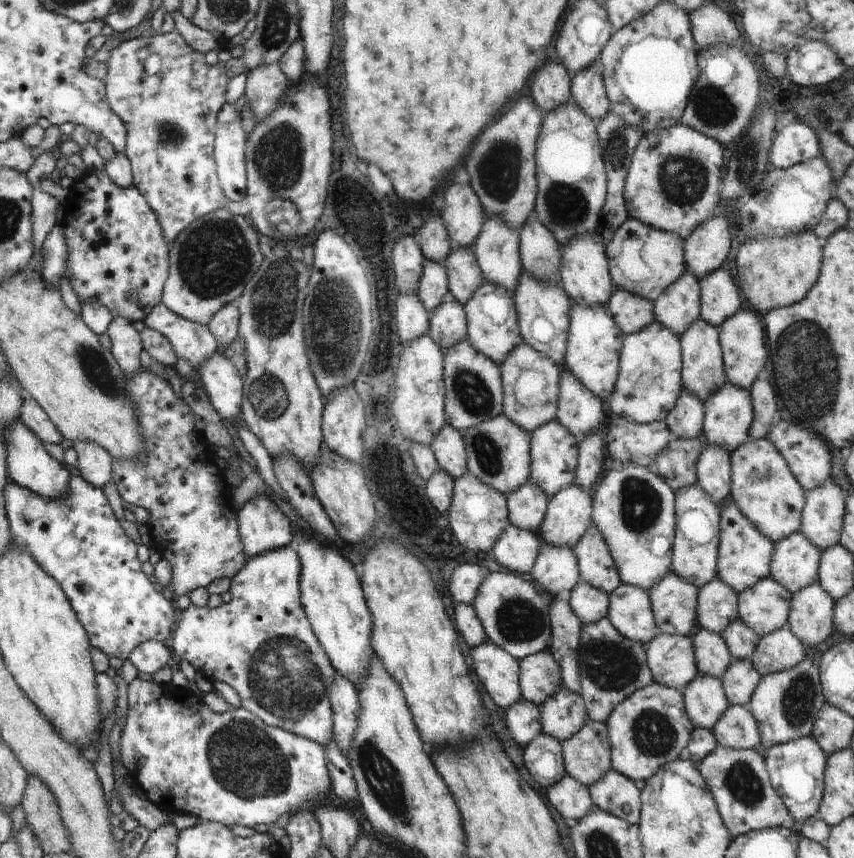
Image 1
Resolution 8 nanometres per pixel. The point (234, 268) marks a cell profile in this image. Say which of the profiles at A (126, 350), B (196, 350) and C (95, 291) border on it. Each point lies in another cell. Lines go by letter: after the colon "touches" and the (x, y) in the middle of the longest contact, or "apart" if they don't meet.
A: apart
B: touches (179, 315)
C: touches (167, 272)

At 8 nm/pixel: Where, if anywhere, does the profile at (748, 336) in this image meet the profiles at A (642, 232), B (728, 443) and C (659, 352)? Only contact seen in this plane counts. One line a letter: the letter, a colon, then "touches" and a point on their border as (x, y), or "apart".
A: apart
B: touches (736, 386)
C: apart

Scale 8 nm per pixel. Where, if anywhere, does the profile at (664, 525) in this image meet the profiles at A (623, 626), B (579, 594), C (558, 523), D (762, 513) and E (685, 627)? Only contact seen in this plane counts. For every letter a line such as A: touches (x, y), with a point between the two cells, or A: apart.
A: touches (633, 586)
B: apart
C: touches (590, 507)
D: apart
E: touches (657, 582)

